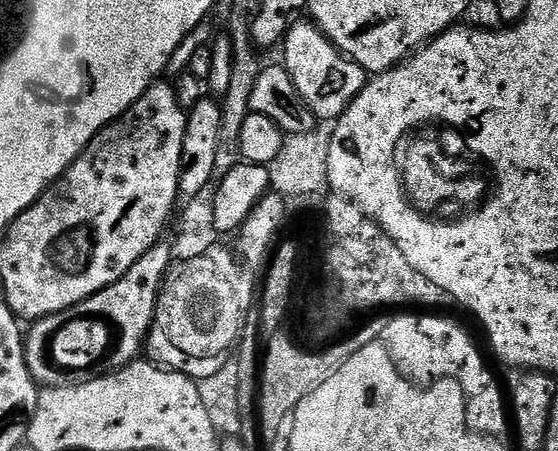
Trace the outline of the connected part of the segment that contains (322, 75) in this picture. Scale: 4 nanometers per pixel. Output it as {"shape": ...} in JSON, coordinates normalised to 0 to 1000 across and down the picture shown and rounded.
{"shape":[[[534,47],[520,62],[509,89],[509,146],[523,171],[538,215],[572,266],[602,268],[659,182],[659,160],[631,131],[622,131],[561,49]]]}

